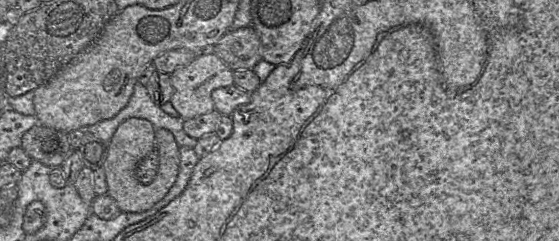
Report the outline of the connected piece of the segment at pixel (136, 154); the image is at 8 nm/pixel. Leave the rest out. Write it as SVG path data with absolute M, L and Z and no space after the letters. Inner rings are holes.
M128 118L117 127L109 141L103 168L107 182L107 195L114 199L121 212L144 212L164 198L179 173L179 148L171 131L165 128L156 129L147 119ZM154 149L157 150L159 156L158 172L153 181L143 184L135 176L136 167Z

